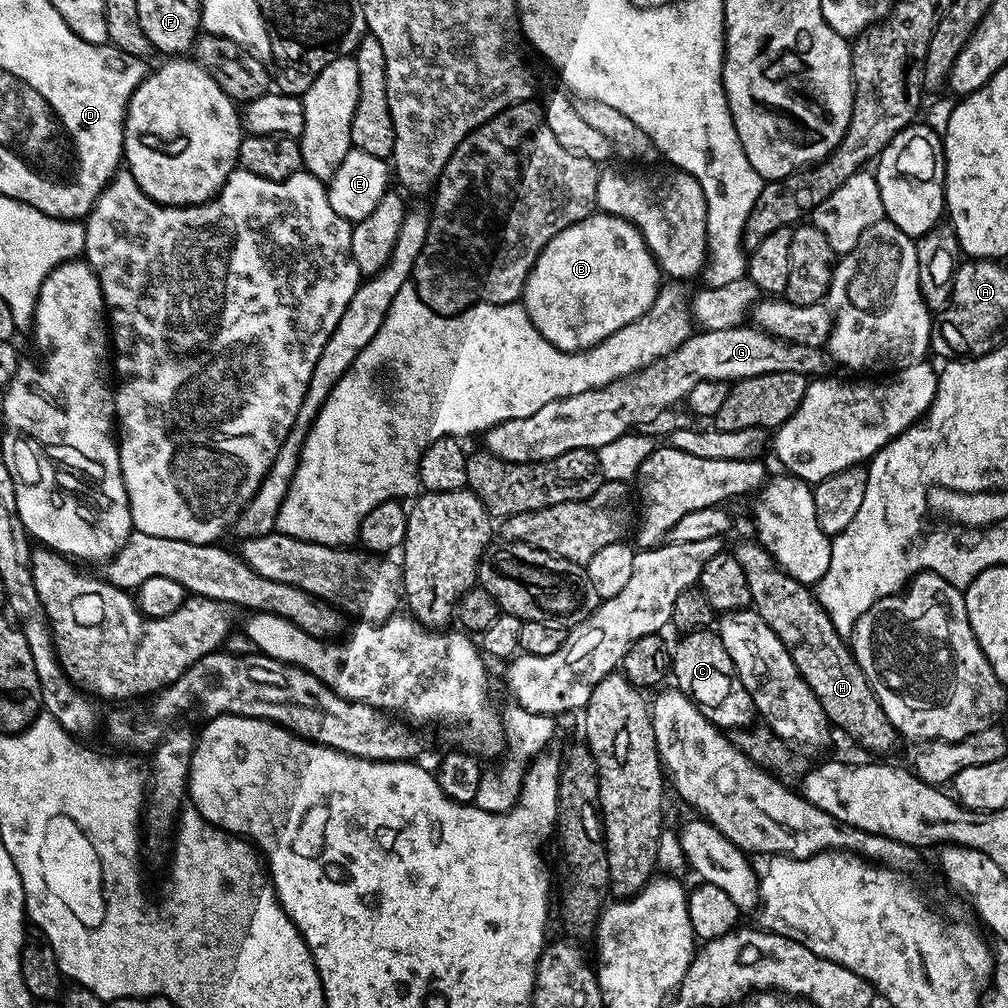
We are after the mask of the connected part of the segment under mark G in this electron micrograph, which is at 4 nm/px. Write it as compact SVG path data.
M755 326L700 330L670 354L658 358L653 364L645 364L622 380L546 402L546 406L542 406L538 414L530 414L530 418L514 418L494 425L483 433L483 447L506 462L519 464L558 458L558 454L570 450L597 450L631 433L637 427L636 420L642 419L647 412L668 408L679 400L681 403L703 380L735 382L775 372L797 372L809 378L819 378L829 371L828 364L830 360L824 348L792 344L771 336L769 332L761 332Z

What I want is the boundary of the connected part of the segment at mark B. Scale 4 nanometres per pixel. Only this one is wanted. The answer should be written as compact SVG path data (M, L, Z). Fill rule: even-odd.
M597 210L592 215L582 218L582 222L574 222L574 226L566 226L566 230L554 234L554 238L550 238L550 242L546 242L546 246L538 254L538 258L526 278L522 303L530 322L534 322L534 326L540 331L542 338L546 338L546 342L554 345L559 352L585 352L588 348L593 348L598 342L610 338L610 334L622 330L622 326L642 318L646 314L646 310L650 310L650 306L656 301L656 296L659 294L661 287L661 270L656 265L656 259L652 257L652 252L646 246L640 231L622 218Z

